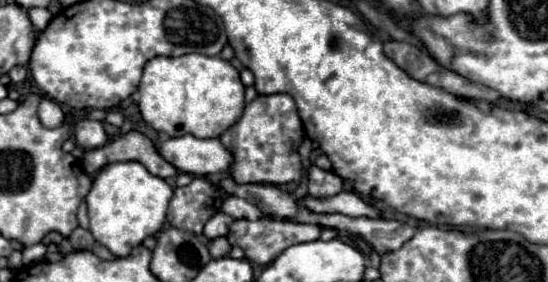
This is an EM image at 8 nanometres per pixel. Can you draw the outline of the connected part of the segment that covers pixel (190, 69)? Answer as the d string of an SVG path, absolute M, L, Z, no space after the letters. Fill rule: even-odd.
M205 54L151 58L143 68L139 96L143 120L165 136L193 134L197 138L217 138L241 116L245 106L245 86L239 72L227 60Z

